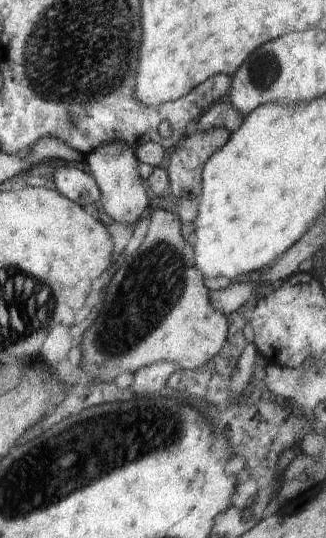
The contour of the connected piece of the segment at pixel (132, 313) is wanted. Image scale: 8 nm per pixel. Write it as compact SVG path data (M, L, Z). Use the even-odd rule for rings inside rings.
M161 208L150 209L148 212L152 218L150 219L150 225L148 233L142 244L132 252L129 256L125 257L120 269L116 271L116 275L112 277L110 284L108 285L108 291L106 291L106 301L102 301L99 313L96 319L92 322L92 325L88 327L83 336L83 342L81 343L82 353L83 353L83 368L90 372L93 376L104 381L115 380L118 375L122 374L124 371L131 371L135 373L141 367L150 365L151 363L161 362L161 361L171 361L176 365L179 365L179 370L191 370L200 366L203 366L207 361L210 361L221 349L226 341L228 335L229 323L227 317L216 311L212 305L210 305L209 289L204 283L203 273L195 266L195 251L193 250L192 241L189 239L185 240L180 232L180 225L182 221L178 219L176 214L169 212L167 210L162 210ZM92 335L94 337L94 343L91 343L85 339L85 336Z

